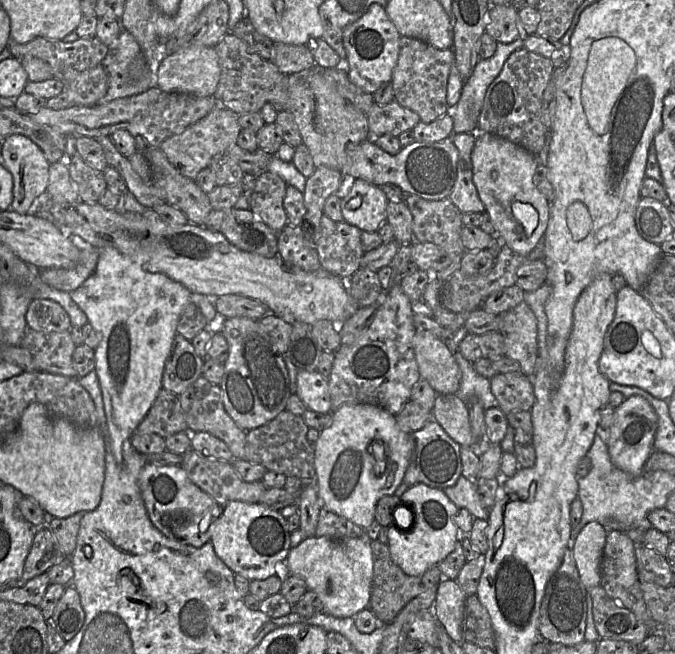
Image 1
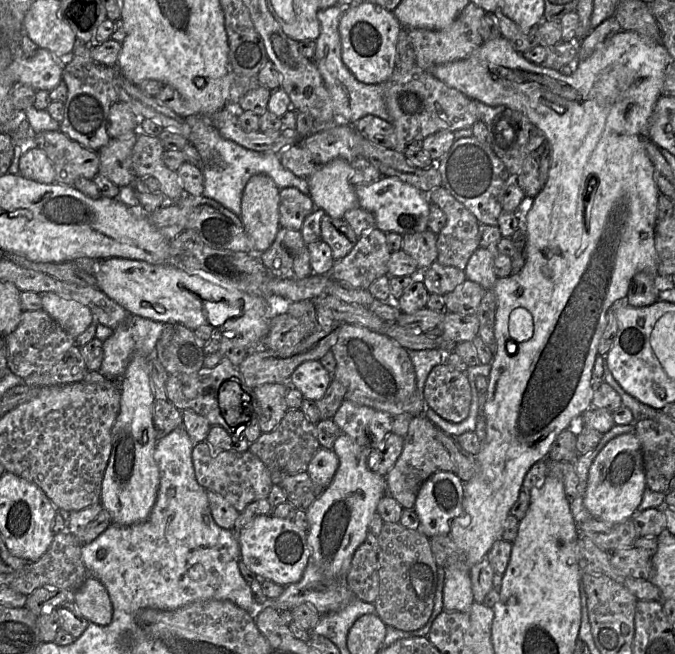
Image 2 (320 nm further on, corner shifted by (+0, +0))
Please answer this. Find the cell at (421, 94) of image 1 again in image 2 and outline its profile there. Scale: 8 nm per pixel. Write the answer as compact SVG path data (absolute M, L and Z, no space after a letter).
M470 2L446 29L438 31L415 28L406 29L414 48L415 65L424 71L430 71L437 65L462 60L470 56L484 42L482 38L482 19L485 13L481 7Z

